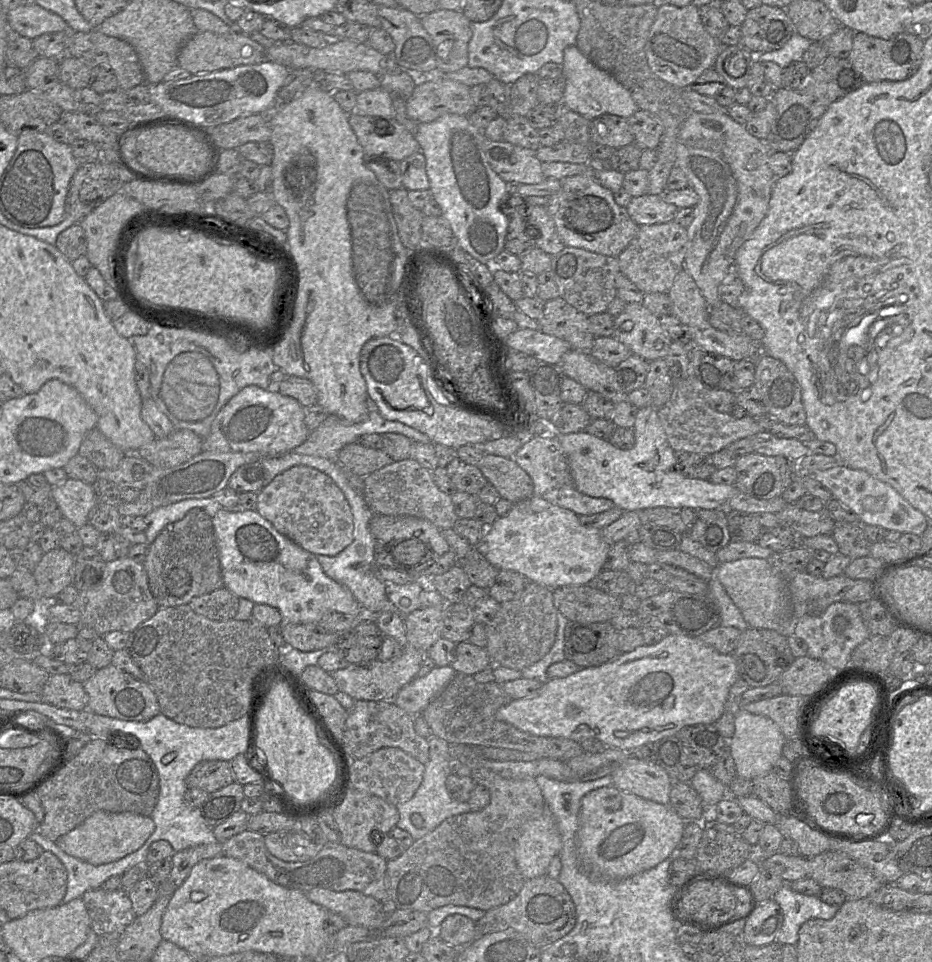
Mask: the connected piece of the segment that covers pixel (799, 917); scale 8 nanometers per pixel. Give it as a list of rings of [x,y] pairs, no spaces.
[[[786,883],[772,899],[779,904],[783,914],[783,924],[776,937],[776,942],[781,945],[796,945],[799,929],[807,920],[812,918],[829,920],[840,908],[838,905],[823,902],[819,896],[795,892]]]

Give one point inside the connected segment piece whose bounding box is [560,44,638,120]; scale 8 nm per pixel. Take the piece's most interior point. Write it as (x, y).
(591, 92)

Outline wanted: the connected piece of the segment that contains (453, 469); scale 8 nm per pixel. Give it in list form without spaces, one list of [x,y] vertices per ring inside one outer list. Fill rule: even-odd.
[[[457,457],[445,469],[451,482],[459,492],[476,496],[488,484],[478,466],[467,464]]]

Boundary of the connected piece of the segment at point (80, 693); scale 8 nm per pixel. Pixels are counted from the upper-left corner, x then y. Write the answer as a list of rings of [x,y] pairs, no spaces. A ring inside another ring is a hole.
[[[53,674],[41,691],[41,701],[72,710],[87,709],[84,683],[75,681],[70,674]]]

